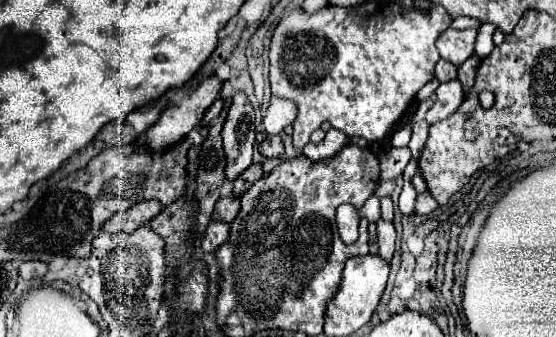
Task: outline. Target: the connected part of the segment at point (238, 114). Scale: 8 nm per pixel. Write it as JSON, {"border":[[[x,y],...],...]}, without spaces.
{"border":[[[237,92],[223,126],[227,180],[235,180],[251,164],[255,144],[255,122],[251,114],[255,114],[253,104],[247,100],[243,92]]]}

